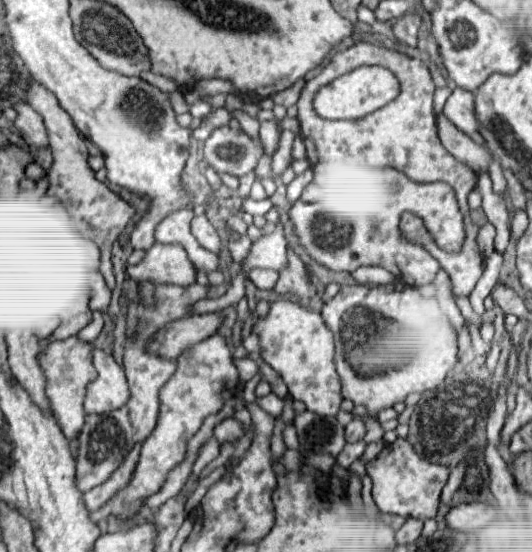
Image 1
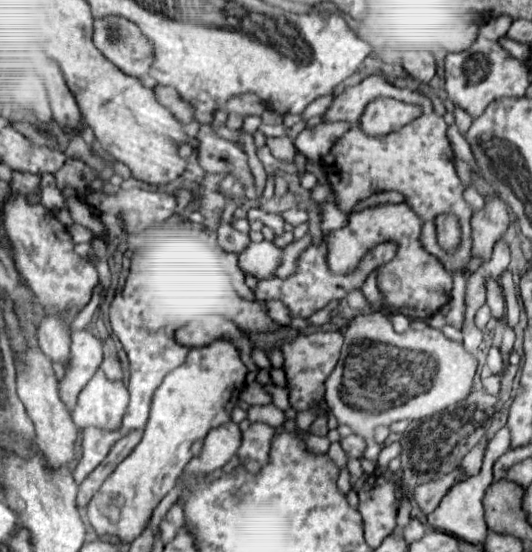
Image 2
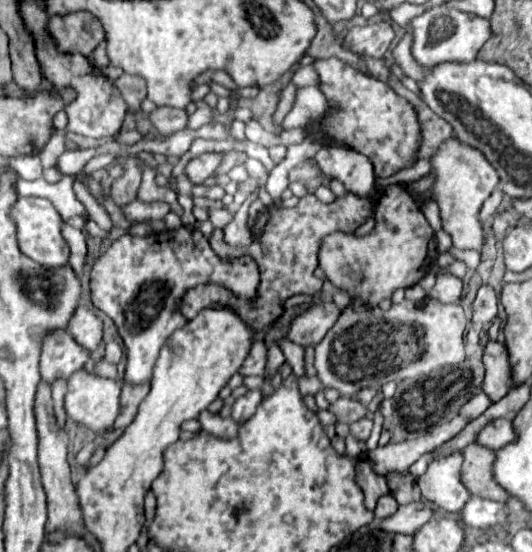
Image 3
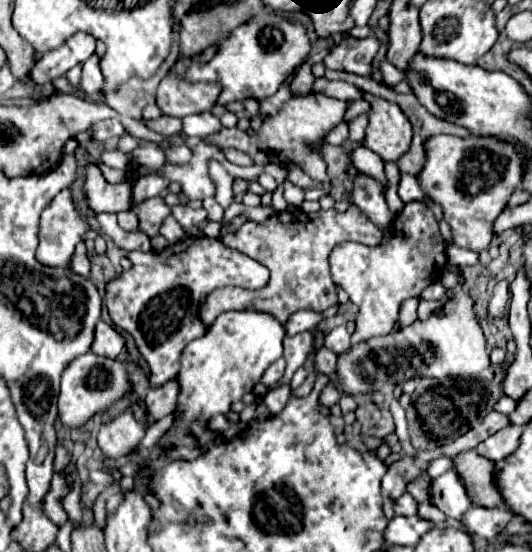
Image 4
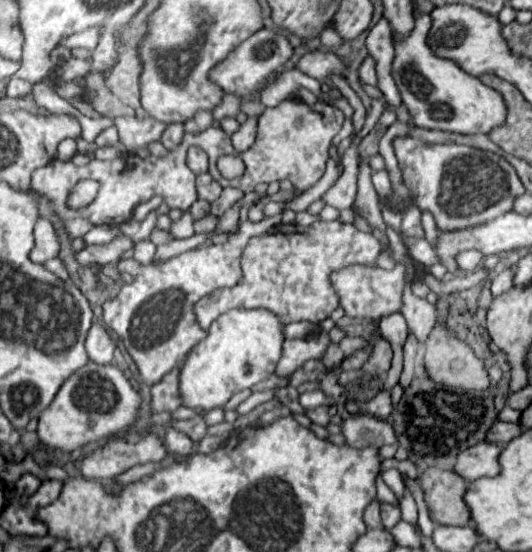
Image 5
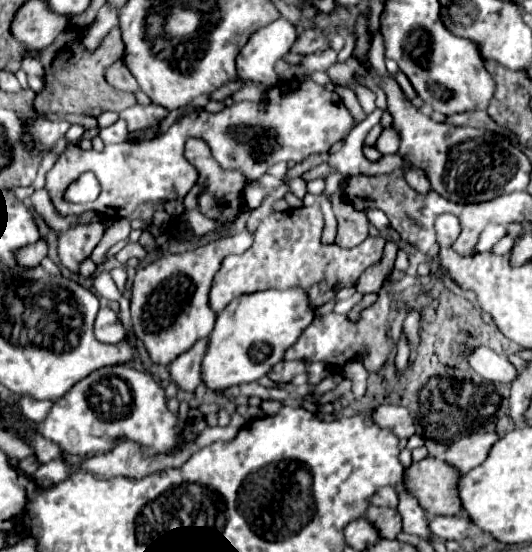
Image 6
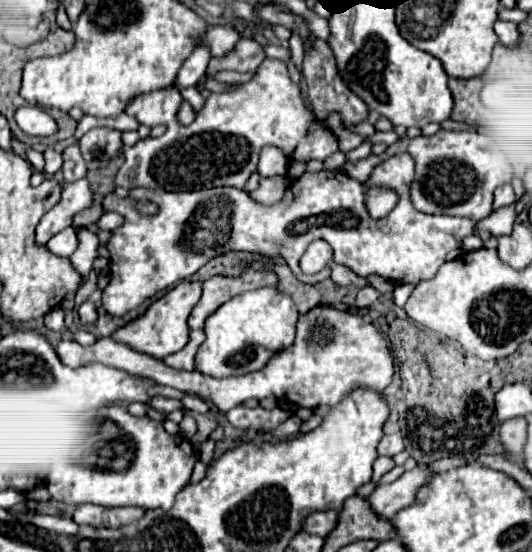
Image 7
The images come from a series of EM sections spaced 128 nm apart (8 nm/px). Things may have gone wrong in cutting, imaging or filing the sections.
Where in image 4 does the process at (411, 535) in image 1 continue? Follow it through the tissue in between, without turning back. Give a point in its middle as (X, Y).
(406, 506)

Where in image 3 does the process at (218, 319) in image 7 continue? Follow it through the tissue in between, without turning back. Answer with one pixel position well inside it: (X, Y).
(193, 366)

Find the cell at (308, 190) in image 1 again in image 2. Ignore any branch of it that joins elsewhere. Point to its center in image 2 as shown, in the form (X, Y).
(331, 219)

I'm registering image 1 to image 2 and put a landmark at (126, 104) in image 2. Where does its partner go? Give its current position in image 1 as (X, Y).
(108, 102)

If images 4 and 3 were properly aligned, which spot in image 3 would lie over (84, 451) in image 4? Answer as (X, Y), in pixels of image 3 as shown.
(65, 434)

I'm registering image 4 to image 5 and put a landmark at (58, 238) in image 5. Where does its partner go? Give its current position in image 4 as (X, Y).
(65, 230)

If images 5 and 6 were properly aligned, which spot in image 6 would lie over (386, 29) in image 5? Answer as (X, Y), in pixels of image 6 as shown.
(390, 16)

